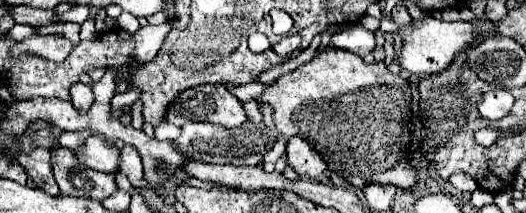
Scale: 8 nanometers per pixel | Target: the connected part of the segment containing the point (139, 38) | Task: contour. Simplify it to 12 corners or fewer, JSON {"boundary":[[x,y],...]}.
{"boundary":[[174,18],[140,28],[132,56],[138,62],[156,58]]}

